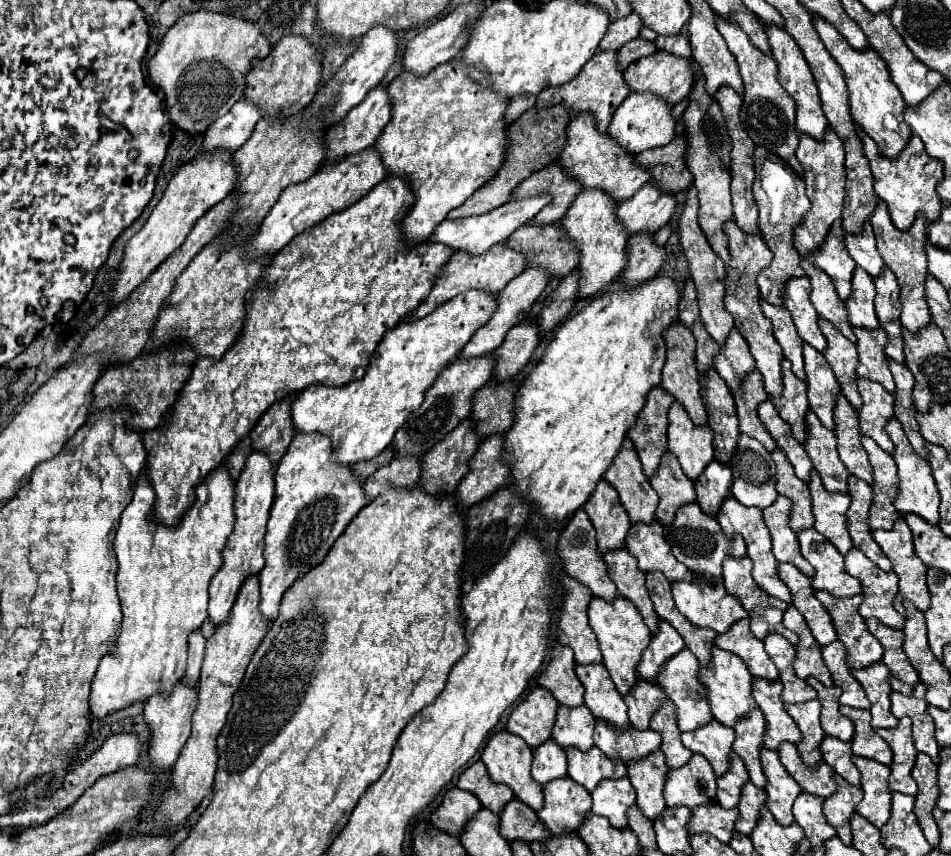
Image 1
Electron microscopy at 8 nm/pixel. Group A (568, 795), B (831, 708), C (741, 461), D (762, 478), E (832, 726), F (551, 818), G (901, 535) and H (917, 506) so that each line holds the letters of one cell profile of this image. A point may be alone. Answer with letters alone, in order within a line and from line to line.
A F
B E
C D
G
H

